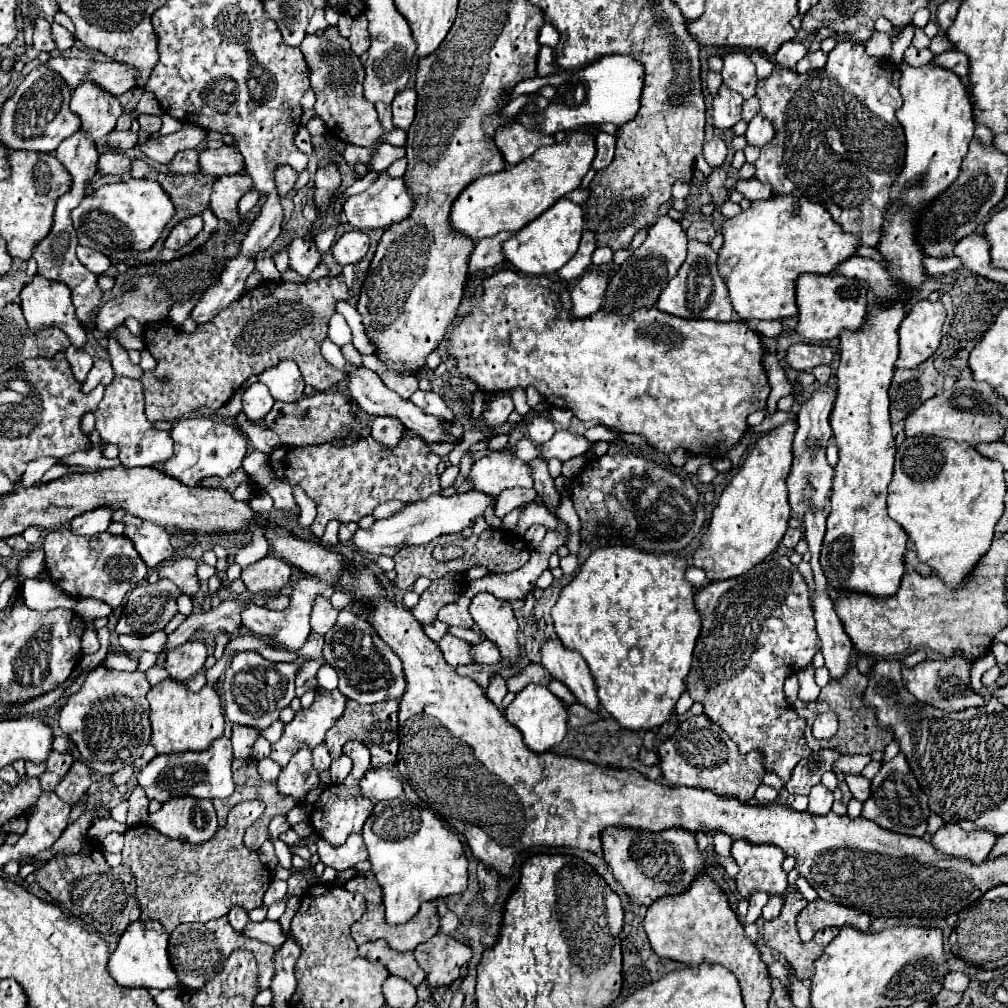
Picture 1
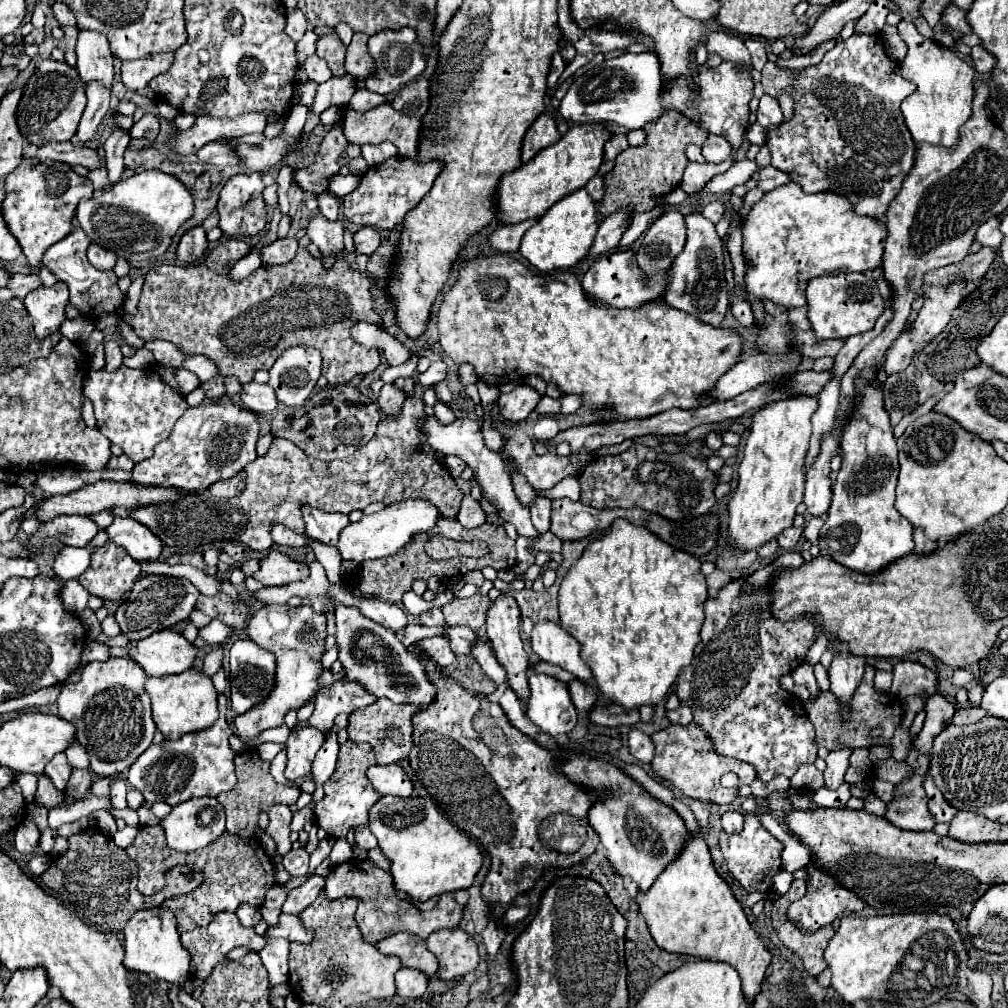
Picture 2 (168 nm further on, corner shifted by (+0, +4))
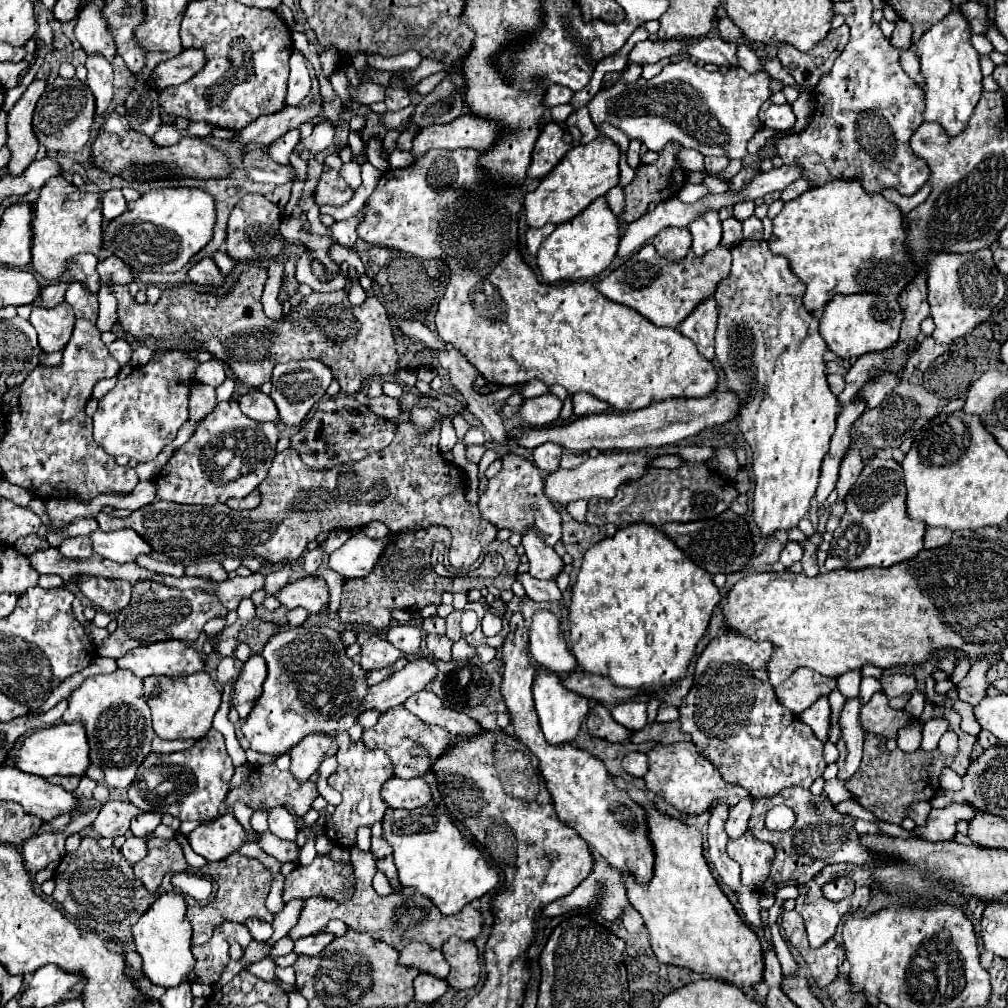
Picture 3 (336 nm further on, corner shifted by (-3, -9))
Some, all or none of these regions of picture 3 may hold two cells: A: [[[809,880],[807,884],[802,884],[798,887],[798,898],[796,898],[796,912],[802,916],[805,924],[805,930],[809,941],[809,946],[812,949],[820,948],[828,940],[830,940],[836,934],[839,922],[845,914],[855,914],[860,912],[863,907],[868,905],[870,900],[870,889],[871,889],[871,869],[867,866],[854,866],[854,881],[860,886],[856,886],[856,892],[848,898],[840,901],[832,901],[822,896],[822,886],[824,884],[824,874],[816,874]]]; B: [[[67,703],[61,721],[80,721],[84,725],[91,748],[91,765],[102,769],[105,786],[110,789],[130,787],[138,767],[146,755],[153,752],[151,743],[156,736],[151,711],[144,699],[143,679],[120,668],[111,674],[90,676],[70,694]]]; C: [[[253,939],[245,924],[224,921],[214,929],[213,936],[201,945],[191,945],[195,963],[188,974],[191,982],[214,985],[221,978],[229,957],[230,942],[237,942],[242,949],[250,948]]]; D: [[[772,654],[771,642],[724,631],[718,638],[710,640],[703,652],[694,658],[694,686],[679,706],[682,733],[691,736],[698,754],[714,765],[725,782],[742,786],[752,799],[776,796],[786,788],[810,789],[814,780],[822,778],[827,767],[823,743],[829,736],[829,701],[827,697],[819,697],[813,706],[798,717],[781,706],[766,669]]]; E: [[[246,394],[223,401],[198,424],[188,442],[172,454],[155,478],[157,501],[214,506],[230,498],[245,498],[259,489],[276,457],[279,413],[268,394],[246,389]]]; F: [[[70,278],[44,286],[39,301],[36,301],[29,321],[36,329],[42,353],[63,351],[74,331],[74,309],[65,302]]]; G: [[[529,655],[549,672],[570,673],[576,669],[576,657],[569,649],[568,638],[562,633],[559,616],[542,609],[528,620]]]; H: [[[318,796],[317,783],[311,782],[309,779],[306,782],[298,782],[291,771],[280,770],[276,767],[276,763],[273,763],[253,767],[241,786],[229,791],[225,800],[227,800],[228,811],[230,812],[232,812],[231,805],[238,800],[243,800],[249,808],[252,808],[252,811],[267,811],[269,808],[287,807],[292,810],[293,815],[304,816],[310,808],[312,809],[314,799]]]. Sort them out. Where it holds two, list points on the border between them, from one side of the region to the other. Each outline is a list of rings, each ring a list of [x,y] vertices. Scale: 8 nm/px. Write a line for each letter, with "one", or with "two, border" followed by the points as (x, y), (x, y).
A: one
B: one
C: one
D: two, border (797, 717), (810, 728), (822, 743)
E: two, border (234, 398), (239, 409), (248, 417), (257, 421), (277, 421)
F: two, border (64, 300), (62, 303), (52, 306), (34, 304)
G: one
H: one

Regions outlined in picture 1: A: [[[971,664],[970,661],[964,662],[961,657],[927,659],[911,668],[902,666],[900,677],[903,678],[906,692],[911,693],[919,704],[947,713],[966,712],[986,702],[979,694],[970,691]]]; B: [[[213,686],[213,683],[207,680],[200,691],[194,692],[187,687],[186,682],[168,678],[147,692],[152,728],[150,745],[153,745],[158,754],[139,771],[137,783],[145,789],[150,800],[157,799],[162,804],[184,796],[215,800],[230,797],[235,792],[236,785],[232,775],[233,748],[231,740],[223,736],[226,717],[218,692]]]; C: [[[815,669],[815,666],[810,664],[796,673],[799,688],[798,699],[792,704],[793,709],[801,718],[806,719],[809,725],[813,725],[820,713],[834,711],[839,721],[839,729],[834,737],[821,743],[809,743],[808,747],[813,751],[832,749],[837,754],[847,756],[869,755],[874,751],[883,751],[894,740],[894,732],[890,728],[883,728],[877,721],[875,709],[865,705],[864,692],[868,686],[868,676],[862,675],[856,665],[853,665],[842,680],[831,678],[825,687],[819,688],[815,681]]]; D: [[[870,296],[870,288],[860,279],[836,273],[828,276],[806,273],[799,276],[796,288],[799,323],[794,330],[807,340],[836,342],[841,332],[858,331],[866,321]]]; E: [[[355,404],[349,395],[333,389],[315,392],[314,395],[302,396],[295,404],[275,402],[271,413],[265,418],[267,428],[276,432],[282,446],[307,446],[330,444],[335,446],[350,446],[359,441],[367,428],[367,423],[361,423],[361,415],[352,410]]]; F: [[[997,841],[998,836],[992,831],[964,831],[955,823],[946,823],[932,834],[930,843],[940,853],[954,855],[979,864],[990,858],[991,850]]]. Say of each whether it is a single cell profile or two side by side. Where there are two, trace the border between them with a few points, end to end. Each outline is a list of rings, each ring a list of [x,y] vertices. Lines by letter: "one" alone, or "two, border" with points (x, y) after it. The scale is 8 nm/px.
A: one
B: two, border (222, 736), (219, 736), (207, 748), (202, 750), (179, 750), (158, 754)
C: two, border (821, 688), (818, 695), (812, 701), (798, 699)
D: one
E: one
F: one

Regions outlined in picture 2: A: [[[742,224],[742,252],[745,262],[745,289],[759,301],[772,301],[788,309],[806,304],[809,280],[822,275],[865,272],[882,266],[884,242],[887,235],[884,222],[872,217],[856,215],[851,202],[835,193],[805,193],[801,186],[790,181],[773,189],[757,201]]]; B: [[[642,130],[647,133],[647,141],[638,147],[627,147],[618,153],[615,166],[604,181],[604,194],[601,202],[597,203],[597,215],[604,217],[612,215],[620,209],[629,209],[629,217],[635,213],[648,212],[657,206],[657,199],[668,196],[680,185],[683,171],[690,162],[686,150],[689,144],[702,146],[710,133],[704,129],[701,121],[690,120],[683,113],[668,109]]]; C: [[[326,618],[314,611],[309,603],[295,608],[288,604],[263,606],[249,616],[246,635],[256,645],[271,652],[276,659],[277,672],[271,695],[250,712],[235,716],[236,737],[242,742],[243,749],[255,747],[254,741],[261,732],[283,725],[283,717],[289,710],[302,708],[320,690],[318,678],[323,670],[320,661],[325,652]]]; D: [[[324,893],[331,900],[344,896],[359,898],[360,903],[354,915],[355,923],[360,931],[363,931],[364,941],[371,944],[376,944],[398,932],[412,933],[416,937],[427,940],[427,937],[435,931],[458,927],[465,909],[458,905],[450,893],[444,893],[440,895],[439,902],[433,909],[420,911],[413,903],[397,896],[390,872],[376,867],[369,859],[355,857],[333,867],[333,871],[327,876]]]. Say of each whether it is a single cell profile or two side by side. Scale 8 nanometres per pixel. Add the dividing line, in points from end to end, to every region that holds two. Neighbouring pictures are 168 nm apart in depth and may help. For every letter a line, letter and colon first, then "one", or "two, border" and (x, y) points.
A: one
B: one
C: one
D: one

